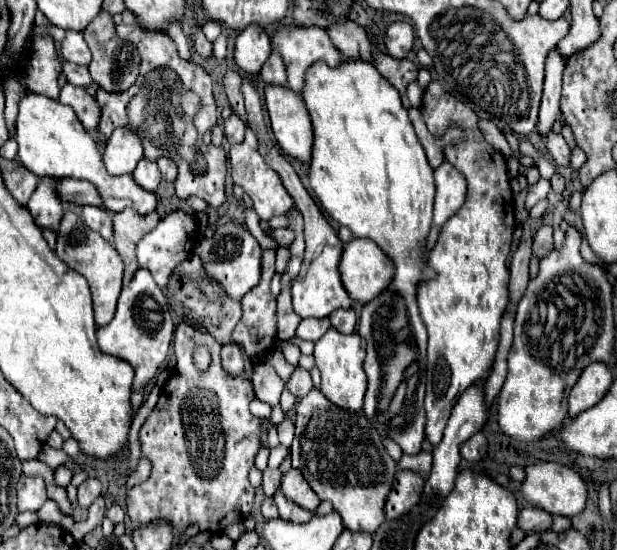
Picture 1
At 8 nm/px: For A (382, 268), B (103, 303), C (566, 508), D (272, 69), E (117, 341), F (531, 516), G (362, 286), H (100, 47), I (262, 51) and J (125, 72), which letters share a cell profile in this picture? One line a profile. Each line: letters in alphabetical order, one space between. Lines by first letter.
A G
B
C
D
E
F
H J
I

